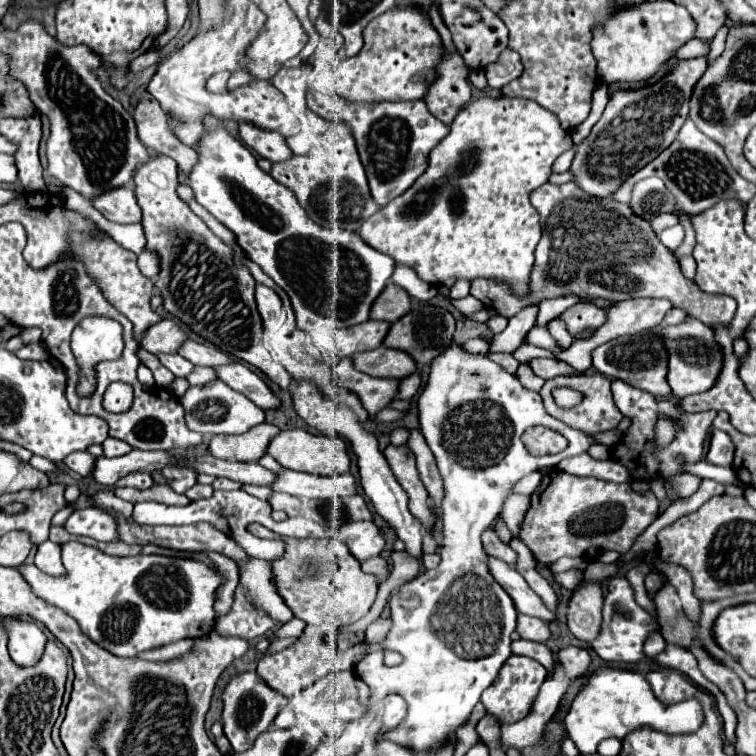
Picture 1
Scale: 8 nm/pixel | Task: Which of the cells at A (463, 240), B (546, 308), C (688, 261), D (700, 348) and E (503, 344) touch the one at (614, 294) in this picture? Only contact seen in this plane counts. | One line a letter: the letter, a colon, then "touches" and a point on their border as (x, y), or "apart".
A: touches (533, 252)
B: touches (561, 296)
C: touches (682, 272)
D: touches (701, 321)
E: touches (523, 308)

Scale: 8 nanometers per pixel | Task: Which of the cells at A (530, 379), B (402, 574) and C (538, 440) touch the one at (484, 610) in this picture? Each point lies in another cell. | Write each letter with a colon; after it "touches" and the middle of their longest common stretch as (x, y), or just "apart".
A: touches (524, 386)
B: touches (402, 585)
C: touches (548, 428)

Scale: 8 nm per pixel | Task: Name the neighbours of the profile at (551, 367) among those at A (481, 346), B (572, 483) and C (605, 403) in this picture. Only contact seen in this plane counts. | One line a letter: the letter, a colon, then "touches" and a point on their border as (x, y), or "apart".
A: apart
B: apart
C: touches (563, 375)

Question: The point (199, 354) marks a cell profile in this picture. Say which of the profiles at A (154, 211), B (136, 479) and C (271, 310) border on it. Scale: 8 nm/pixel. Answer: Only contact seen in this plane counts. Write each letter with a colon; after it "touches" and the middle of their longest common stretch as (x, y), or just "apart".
A: touches (218, 348)
B: apart
C: apart

